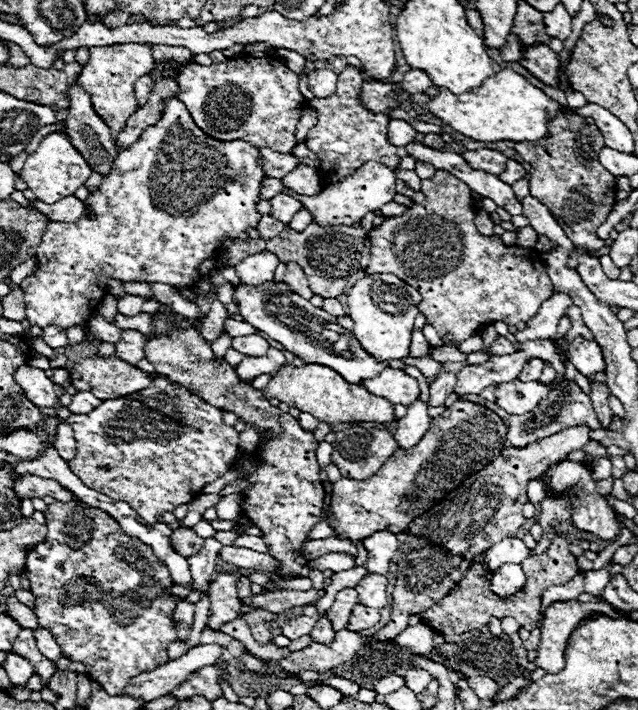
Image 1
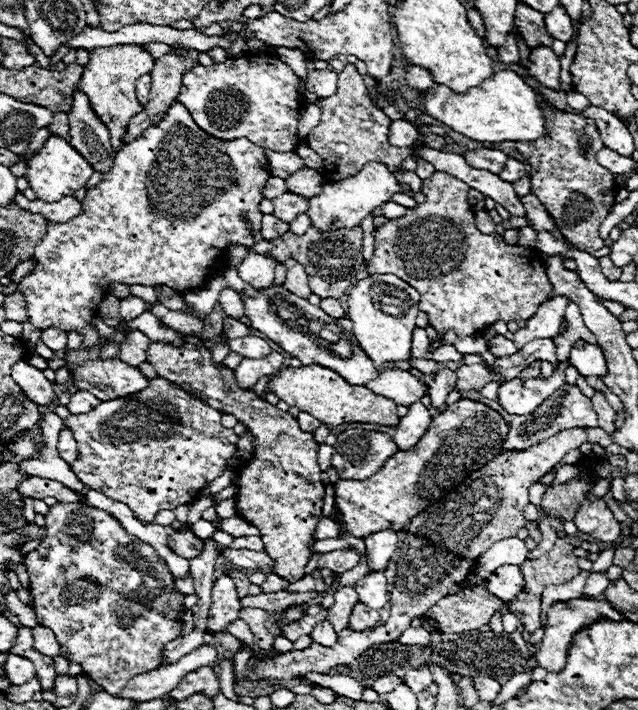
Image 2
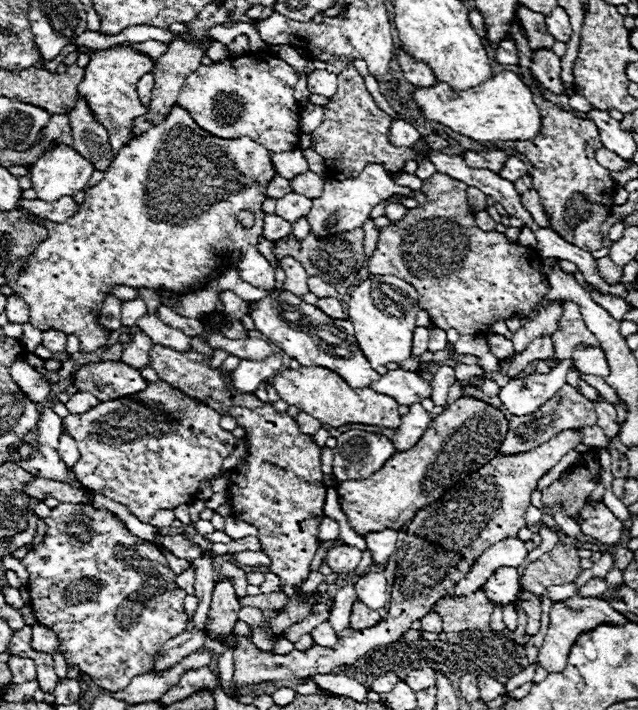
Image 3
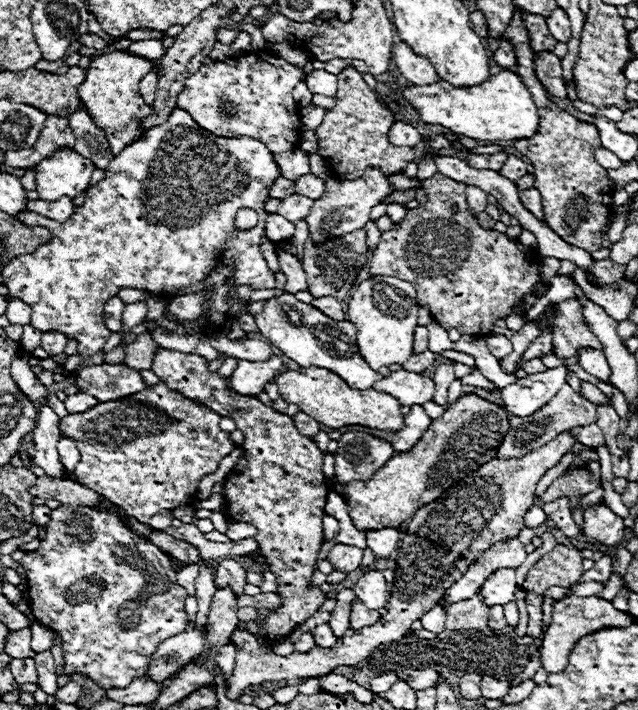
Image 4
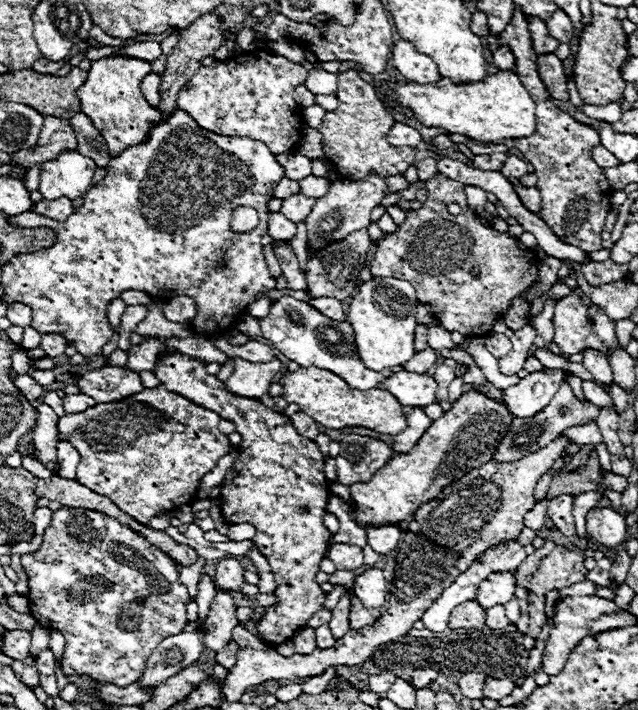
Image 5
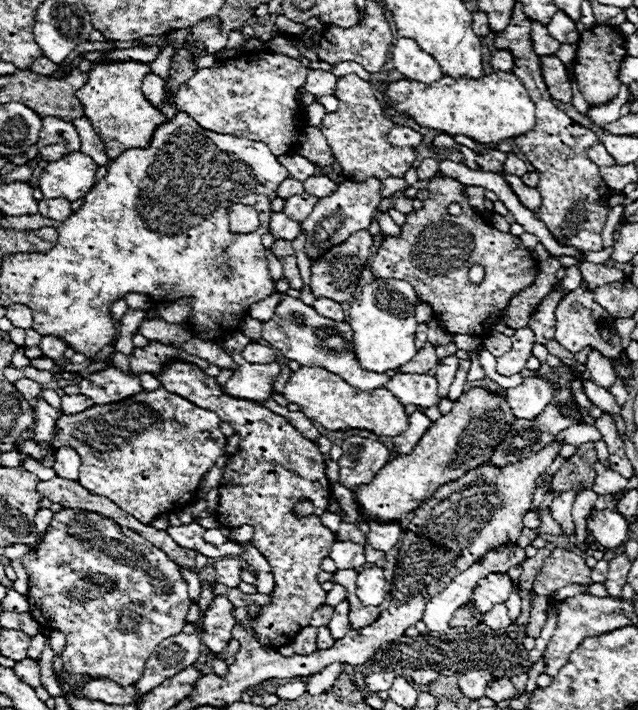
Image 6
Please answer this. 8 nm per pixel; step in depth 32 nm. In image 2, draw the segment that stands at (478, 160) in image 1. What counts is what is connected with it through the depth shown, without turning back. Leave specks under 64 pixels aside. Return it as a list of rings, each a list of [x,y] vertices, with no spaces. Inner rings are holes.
[[[468,150],[464,152],[464,158],[470,166],[474,168],[482,168],[482,170],[490,170],[494,174],[500,174],[500,170],[504,168],[508,156],[502,150]]]

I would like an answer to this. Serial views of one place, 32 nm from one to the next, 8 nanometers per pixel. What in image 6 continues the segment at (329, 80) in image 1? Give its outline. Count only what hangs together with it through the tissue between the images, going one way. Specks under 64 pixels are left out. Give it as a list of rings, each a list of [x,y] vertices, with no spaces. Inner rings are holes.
[[[310,70],[304,82],[304,90],[314,96],[328,96],[328,94],[334,94],[336,80],[338,78],[326,70]]]

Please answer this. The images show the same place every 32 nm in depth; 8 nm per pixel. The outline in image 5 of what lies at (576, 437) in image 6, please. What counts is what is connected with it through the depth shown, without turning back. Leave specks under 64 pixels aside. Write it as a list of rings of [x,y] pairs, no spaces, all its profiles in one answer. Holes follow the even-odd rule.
[[[595,422],[584,424],[584,426],[574,426],[570,430],[564,430],[560,436],[566,436],[574,444],[598,444],[602,442],[602,435]]]

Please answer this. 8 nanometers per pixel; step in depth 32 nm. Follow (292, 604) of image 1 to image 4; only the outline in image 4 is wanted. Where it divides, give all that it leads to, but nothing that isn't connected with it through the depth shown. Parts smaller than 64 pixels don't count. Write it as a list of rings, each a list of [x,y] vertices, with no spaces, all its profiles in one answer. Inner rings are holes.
[[[268,592],[268,594],[256,594],[256,596],[238,596],[236,594],[236,602],[240,606],[252,606],[252,608],[276,608],[280,606],[280,596],[276,592]]]

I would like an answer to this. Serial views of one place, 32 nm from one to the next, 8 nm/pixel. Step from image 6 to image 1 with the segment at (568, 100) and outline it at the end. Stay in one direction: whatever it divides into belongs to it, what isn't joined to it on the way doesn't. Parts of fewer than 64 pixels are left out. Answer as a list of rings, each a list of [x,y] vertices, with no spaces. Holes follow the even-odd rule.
[[[546,44],[528,46],[526,56],[520,58],[520,64],[536,76],[546,86],[558,86],[558,72],[560,72],[560,56],[552,52]]]

